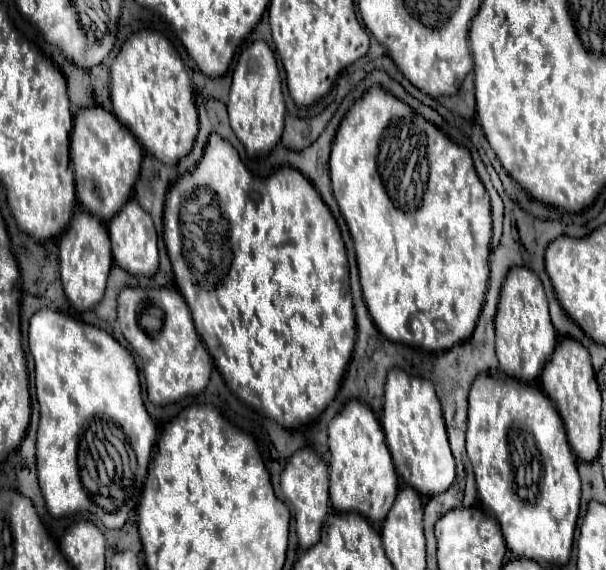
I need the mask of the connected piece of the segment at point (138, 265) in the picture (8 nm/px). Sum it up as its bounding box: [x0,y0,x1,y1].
[108,199,158,277]

